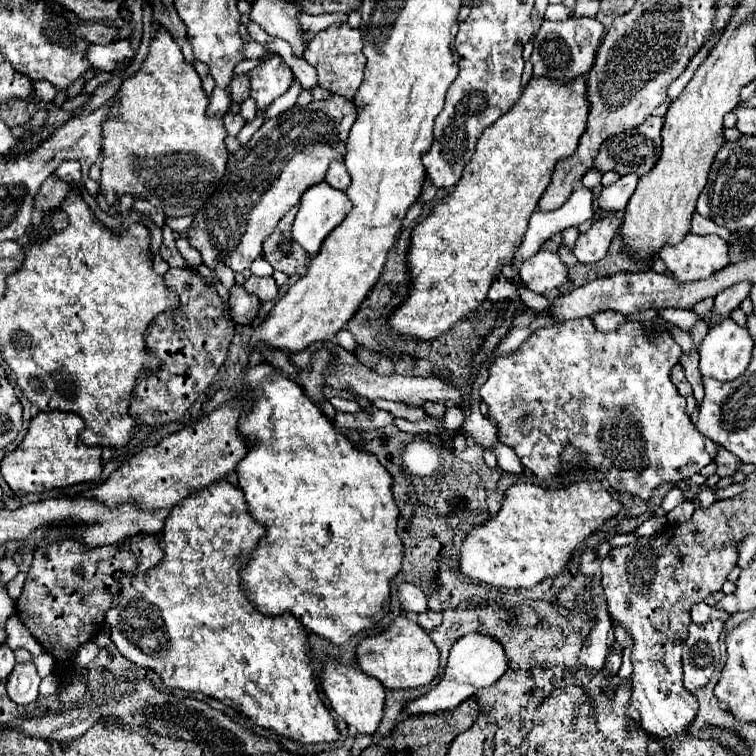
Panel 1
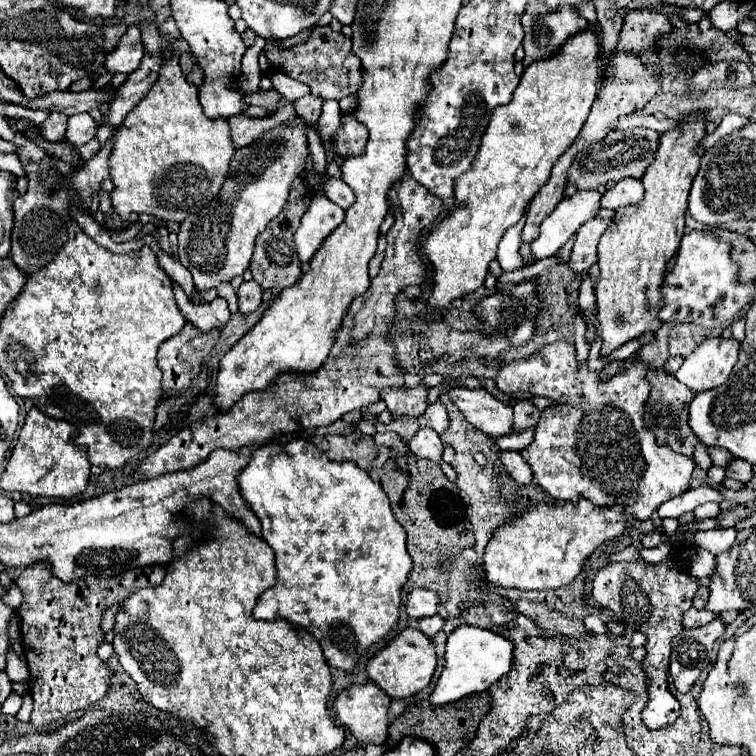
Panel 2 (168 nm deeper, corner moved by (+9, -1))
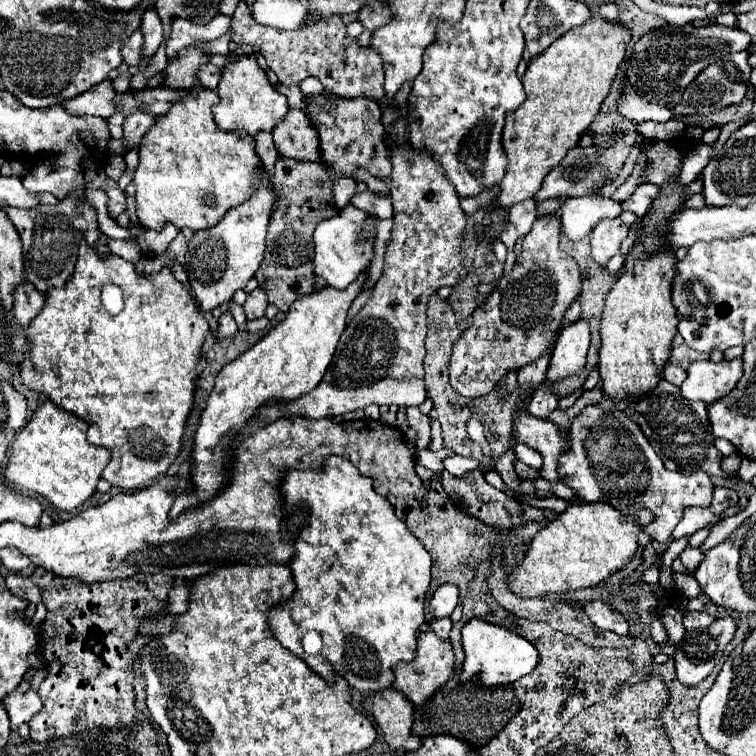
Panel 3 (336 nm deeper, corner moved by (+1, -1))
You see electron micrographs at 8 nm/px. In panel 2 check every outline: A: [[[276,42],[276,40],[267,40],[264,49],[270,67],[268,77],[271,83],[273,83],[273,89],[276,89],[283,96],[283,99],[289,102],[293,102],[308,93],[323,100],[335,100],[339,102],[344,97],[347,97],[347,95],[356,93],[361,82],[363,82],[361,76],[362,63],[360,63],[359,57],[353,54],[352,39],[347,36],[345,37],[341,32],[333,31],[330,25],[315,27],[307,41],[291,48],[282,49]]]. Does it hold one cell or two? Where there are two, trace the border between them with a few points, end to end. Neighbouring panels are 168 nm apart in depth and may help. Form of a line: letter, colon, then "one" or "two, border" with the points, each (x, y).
A: two, border (270, 71), (286, 72), (292, 78), (303, 82), (310, 92)

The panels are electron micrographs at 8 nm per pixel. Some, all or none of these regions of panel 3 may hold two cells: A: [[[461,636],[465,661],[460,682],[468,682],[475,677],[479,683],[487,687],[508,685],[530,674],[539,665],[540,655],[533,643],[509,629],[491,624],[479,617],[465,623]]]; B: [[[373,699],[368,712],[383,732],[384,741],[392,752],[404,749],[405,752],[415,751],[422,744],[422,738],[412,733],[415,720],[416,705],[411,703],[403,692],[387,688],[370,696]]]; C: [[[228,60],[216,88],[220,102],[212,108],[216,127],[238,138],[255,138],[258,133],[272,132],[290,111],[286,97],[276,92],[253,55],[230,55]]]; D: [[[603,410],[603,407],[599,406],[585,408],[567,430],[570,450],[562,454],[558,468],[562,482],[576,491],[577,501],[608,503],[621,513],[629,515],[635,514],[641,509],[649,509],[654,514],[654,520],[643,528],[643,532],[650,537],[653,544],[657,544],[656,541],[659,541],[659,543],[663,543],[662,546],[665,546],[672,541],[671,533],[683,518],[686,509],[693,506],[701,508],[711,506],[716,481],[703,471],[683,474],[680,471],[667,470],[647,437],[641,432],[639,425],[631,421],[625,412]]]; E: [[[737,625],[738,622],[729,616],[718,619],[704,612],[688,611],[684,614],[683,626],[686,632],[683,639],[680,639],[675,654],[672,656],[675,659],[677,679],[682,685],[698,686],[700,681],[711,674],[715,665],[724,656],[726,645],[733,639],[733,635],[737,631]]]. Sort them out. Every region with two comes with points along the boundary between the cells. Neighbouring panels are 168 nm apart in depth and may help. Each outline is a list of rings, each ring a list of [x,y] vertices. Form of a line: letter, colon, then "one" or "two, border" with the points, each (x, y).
A: one
B: one
C: one
D: one
E: two, border (714, 618), (706, 627), (686, 631)

